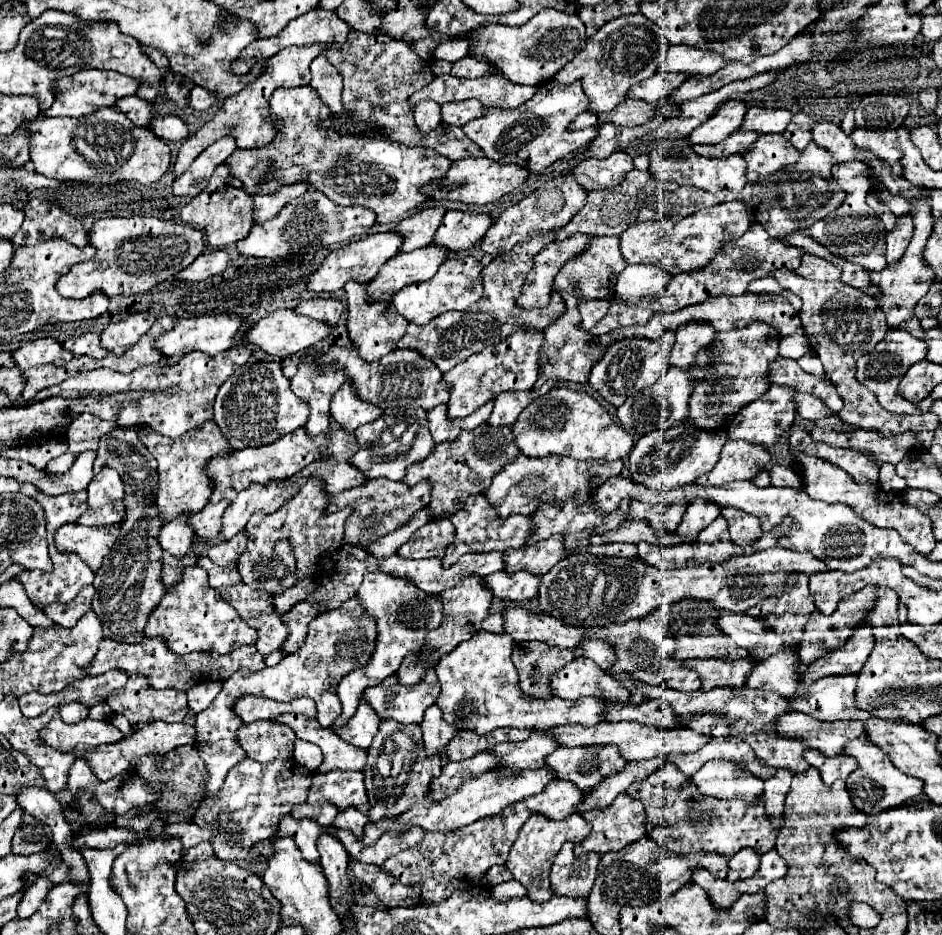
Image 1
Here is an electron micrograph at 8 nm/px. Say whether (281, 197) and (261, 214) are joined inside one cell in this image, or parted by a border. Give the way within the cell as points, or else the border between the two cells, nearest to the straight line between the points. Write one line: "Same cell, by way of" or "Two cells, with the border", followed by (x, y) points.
Same cell, by way of (271, 207)

